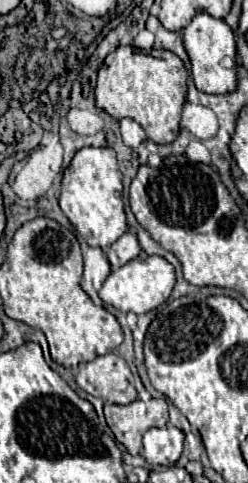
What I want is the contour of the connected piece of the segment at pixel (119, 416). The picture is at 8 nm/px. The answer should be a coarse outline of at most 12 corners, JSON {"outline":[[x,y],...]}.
{"outline":[[164,398],[104,405],[106,423],[130,455],[142,435],[166,426]]}

